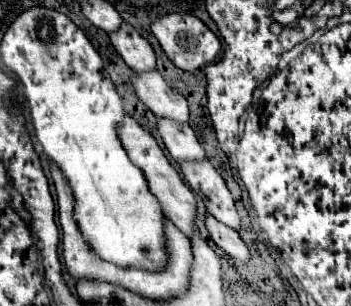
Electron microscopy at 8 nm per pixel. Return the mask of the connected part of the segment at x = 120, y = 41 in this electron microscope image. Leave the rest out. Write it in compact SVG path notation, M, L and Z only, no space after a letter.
M127 22L119 26L119 30L109 34L113 48L125 60L125 64L135 72L155 70L155 54L151 44Z

